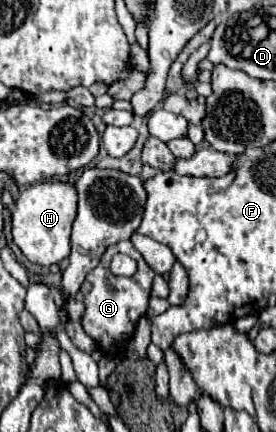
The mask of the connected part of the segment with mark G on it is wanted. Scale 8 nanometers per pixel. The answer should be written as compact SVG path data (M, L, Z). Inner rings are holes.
M131 240L113 244L111 248L107 248L99 266L87 274L85 282L81 284L81 292L85 296L85 300L83 300L85 302L85 314L81 318L81 324L83 324L83 330L97 342L97 346L103 354L115 356L117 352L121 352L125 348L125 342L129 342L133 338L137 324L139 324L139 318L145 316L145 312L149 308L149 294L151 294L153 276L155 276L155 272L147 266L147 262L141 258L141 254L131 244ZM117 252L127 254L133 260L137 260L137 272L133 276L115 276L109 270L111 258Z

